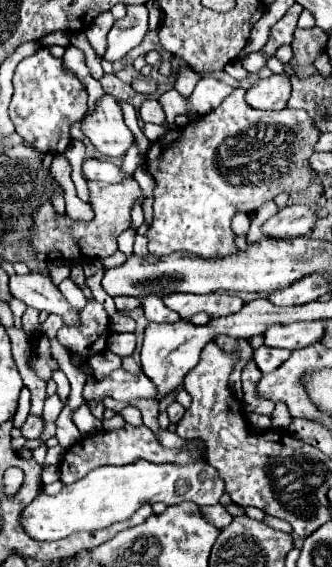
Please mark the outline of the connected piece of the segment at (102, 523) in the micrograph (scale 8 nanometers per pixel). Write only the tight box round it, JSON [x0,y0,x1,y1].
[21,461,225,541]

